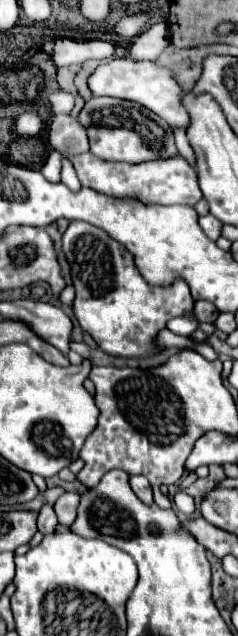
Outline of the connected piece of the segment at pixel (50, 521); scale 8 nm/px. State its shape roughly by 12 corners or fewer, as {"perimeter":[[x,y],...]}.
{"perimeter":[[43,506],[37,518],[39,532],[53,534],[57,518],[51,506]]}

